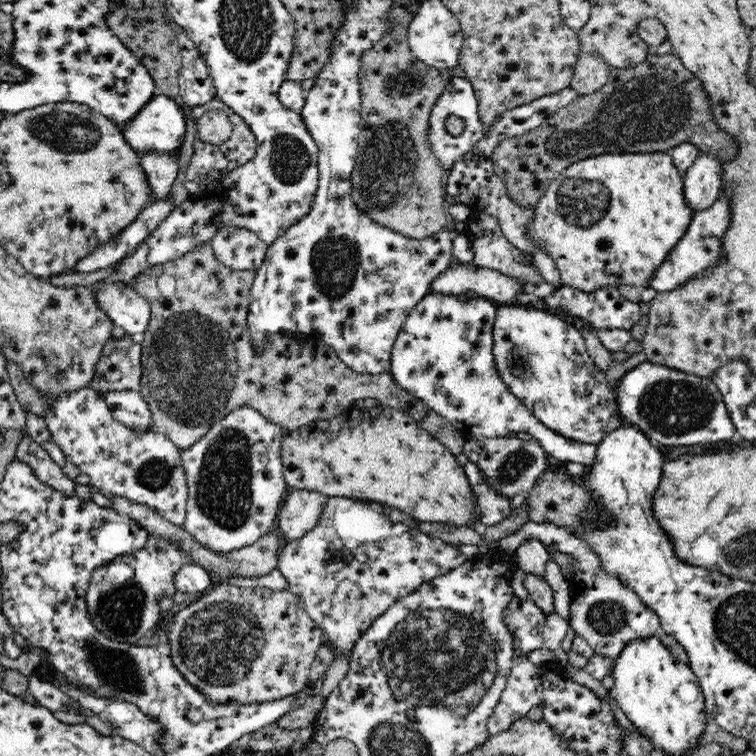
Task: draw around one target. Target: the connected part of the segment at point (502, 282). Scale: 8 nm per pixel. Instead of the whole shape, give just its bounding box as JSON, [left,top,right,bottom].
[428,261,526,303]

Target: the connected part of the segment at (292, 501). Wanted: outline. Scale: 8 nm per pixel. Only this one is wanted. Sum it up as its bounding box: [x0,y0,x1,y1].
[276,489,329,540]

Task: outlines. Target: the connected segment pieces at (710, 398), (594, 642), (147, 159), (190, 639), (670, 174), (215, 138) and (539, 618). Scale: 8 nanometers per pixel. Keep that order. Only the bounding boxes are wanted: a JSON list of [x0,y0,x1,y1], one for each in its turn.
[[614,361,736,448],[498,520,662,660],[140,150,178,201],[167,583,328,705],[525,151,692,292],[196,109,233,144],[503,595,545,656]]

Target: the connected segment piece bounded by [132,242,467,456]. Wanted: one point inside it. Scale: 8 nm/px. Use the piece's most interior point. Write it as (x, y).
(200, 363)

